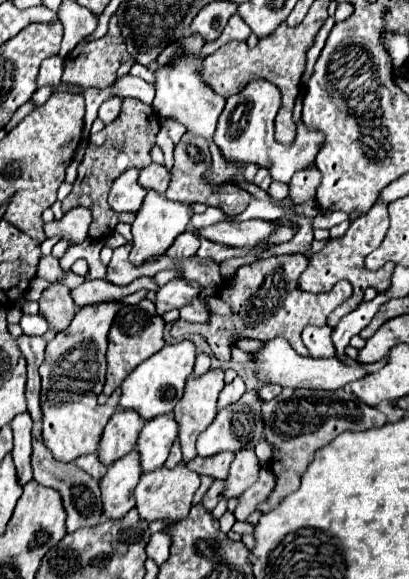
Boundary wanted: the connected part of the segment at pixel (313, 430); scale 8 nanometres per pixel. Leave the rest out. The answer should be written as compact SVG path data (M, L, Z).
M284 388L274 400L262 406L264 412L264 438L276 446L272 458L272 470L276 474L276 488L270 498L260 504L262 512L274 510L286 494L296 492L302 474L306 472L314 452L326 446L344 430L366 430L376 426L376 412L374 408L362 404L350 388L340 388L334 392L326 390L302 390L302 388Z

